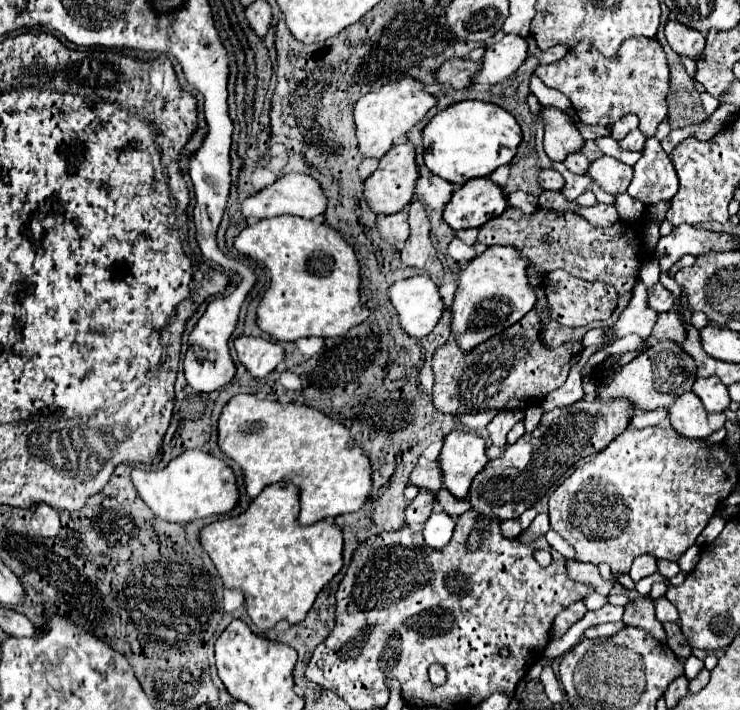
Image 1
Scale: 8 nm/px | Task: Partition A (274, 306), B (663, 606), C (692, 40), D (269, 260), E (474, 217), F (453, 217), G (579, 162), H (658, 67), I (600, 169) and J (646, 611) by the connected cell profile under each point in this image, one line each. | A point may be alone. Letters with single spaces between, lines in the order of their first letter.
A D
B
C
E F
G
H
I
J

